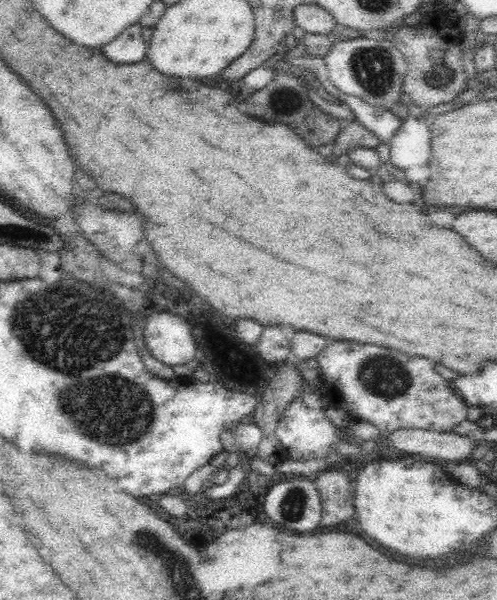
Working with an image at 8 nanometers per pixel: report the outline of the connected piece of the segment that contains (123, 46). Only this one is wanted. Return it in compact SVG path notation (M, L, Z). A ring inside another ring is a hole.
M139 22L132 24L110 44L100 46L101 52L114 62L124 62L124 64L132 64L138 60L145 62L148 43L142 37L143 28Z

